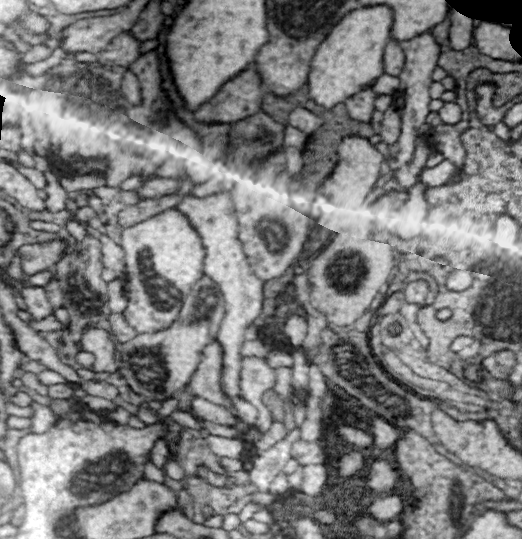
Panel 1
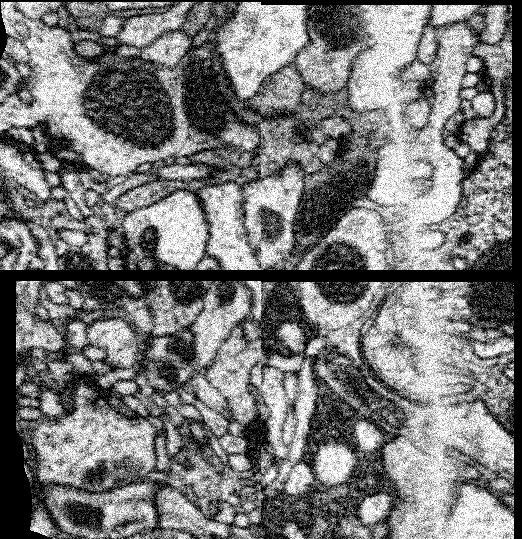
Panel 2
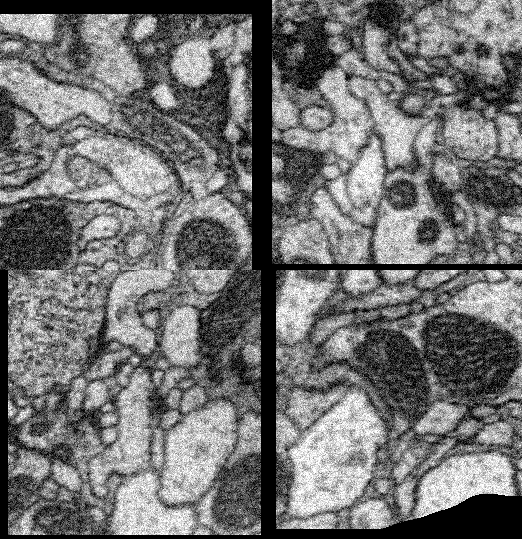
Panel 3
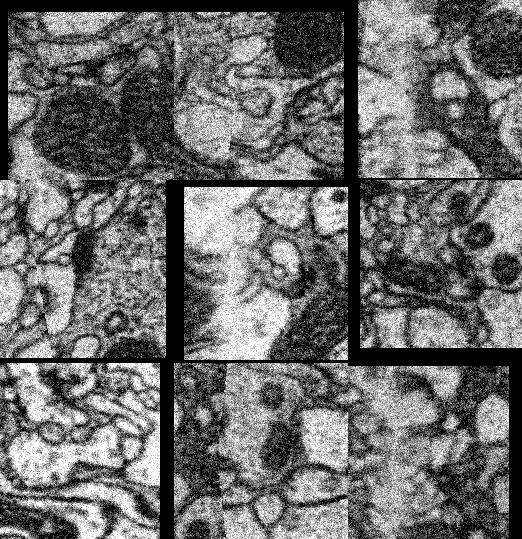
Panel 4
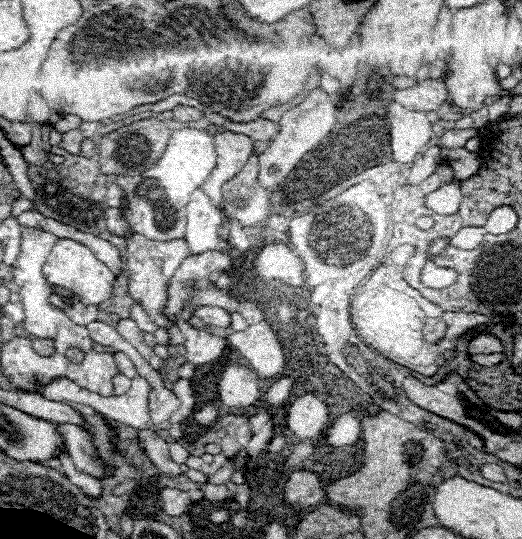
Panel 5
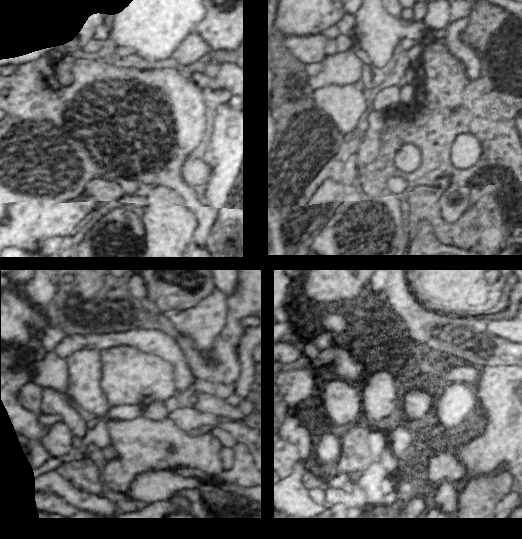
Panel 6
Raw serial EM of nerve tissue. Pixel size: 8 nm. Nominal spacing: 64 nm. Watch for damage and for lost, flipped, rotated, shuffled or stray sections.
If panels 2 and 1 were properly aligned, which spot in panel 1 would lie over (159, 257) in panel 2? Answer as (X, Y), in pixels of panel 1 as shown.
(157, 272)

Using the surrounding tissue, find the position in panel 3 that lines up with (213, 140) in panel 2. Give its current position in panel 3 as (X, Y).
(383, 331)

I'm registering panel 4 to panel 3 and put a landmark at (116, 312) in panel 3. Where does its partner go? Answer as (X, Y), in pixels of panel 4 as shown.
(64, 294)

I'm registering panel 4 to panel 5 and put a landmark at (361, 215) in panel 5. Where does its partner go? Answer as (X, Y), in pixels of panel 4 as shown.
(519, 21)

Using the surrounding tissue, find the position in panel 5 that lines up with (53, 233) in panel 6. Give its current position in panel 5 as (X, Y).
(83, 110)

